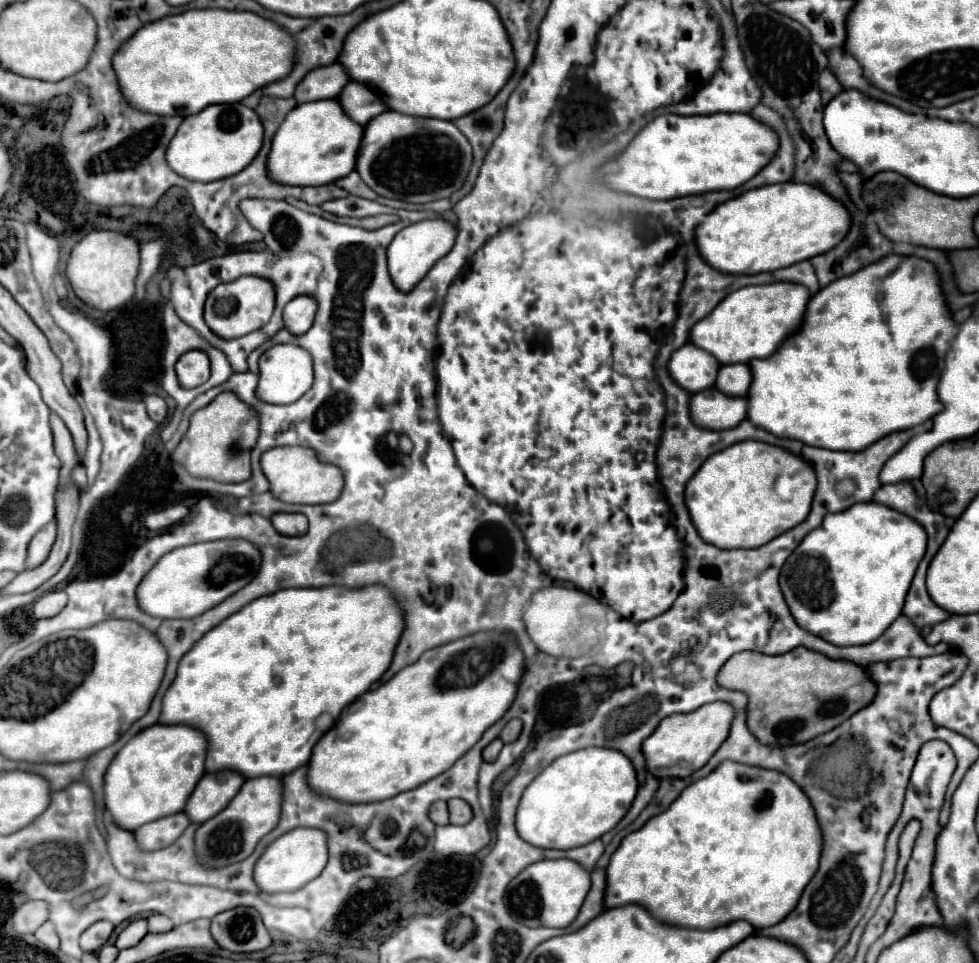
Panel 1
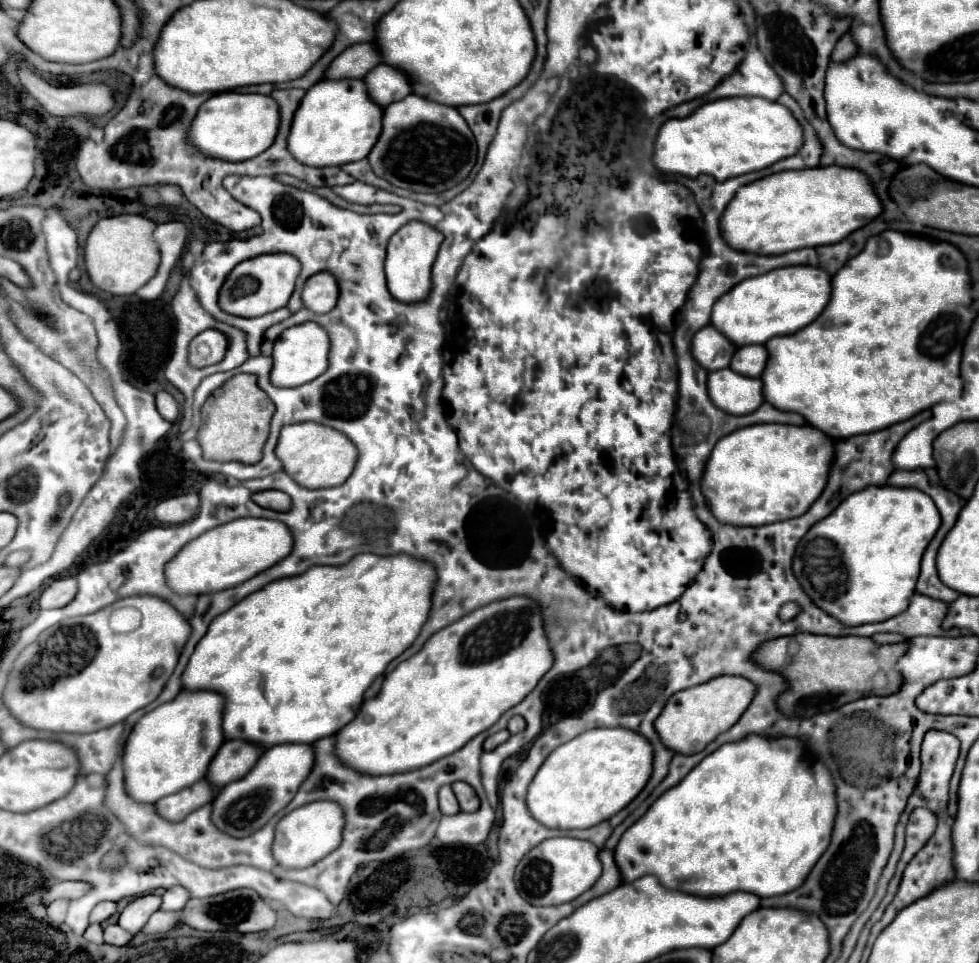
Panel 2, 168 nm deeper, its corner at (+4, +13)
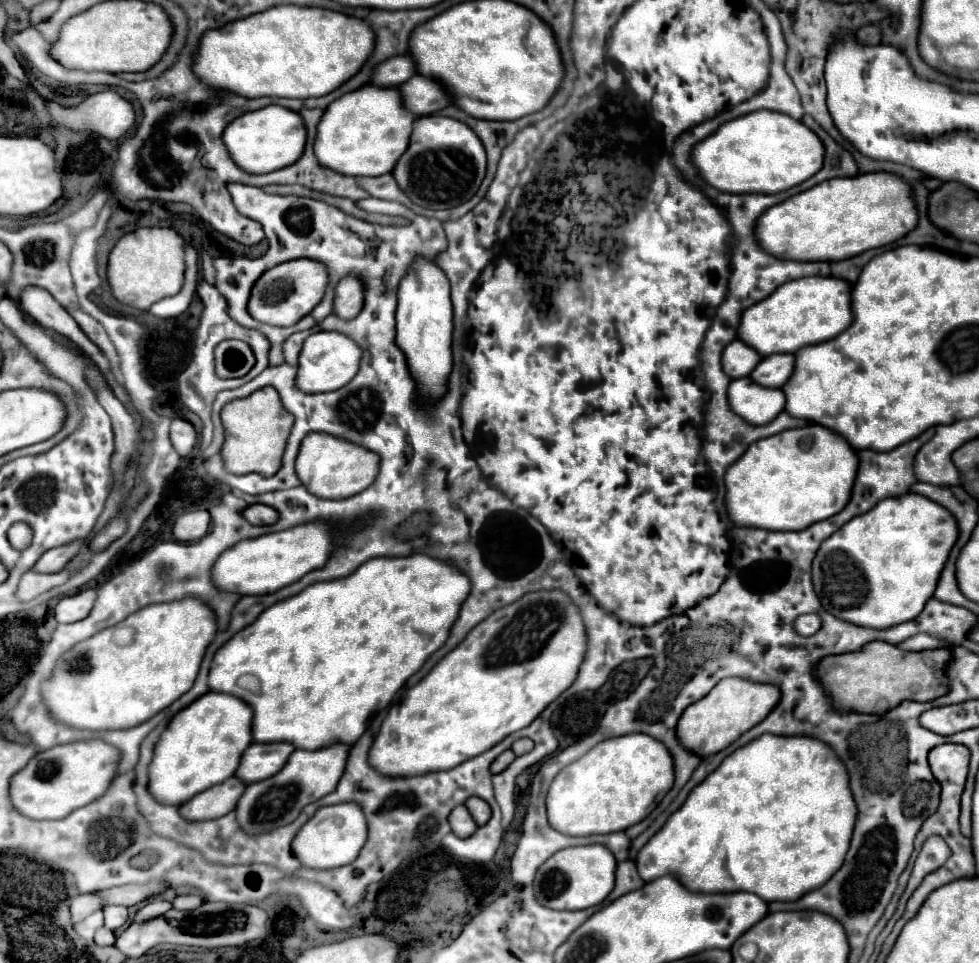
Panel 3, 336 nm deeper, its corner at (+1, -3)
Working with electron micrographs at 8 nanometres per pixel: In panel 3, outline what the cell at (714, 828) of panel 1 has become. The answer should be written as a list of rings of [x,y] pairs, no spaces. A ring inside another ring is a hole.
[[[762,734],[726,756],[724,762],[688,794],[682,808],[644,844],[636,858],[640,878],[650,882],[672,874],[690,892],[752,892],[768,904],[798,900],[824,886],[848,852],[856,820],[856,802],[844,770],[834,750],[816,738]]]

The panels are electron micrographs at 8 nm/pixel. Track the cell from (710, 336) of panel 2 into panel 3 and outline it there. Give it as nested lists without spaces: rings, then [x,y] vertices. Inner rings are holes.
[[[740,340],[730,342],[722,350],[722,370],[732,380],[740,376],[748,376],[758,362],[760,362],[760,356],[756,356],[756,352],[752,352],[752,348],[748,348],[746,344],[740,344]]]

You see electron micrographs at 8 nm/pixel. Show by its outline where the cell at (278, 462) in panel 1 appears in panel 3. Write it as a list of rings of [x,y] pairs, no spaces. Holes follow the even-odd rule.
[[[308,434],[302,440],[300,452],[296,456],[296,474],[302,486],[308,488],[314,496],[340,500],[362,492],[374,482],[378,460],[380,458],[374,452],[356,444],[348,444],[348,440],[340,440],[330,434]]]

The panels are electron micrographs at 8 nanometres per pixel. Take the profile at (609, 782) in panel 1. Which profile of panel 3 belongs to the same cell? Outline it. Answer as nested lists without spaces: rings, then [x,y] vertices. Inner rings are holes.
[[[646,734],[604,740],[552,780],[546,796],[548,822],[568,836],[612,834],[644,820],[674,784],[672,758],[664,744]]]

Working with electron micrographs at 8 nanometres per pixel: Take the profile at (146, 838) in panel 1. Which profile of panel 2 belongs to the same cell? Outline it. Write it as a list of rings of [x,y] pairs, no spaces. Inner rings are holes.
[[[201,778],[193,786],[181,790],[177,794],[161,798],[157,802],[157,812],[161,812],[161,816],[165,816],[167,820],[177,822],[177,820],[183,820],[189,812],[193,812],[213,800],[215,800],[215,792],[213,792],[211,782]]]

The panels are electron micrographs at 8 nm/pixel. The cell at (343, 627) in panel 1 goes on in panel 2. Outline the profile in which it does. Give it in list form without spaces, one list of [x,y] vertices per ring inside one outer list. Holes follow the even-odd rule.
[[[359,554],[359,556],[353,556],[343,566],[313,566],[307,572],[303,572],[301,576],[293,576],[293,578],[285,578],[285,580],[267,584],[265,588],[249,594],[245,600],[241,600],[239,604],[229,608],[229,612],[223,612],[221,616],[217,616],[217,620],[213,620],[213,624],[209,626],[209,632],[201,638],[201,644],[197,644],[197,648],[189,660],[189,668],[185,670],[185,676],[181,676],[183,688],[185,690],[217,690],[225,696],[223,730],[225,730],[227,738],[243,736],[243,740],[255,742],[263,748],[271,748],[271,746],[283,744],[283,742],[313,744],[319,738],[333,736],[335,732],[339,732],[345,724],[349,724],[355,718],[357,710],[363,704],[363,694],[373,684],[373,680],[377,676],[381,676],[385,672],[385,668],[389,666],[389,662],[395,660],[401,652],[405,652],[419,636],[423,624],[429,618],[435,576],[437,576],[435,566],[429,560],[413,558],[409,554],[393,554],[393,556]]]

